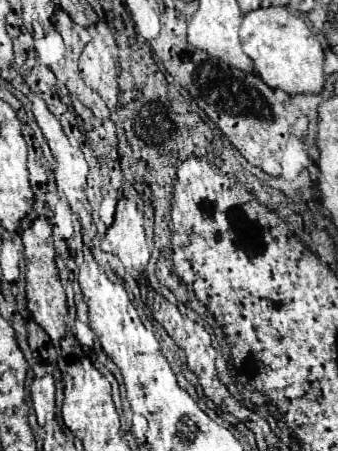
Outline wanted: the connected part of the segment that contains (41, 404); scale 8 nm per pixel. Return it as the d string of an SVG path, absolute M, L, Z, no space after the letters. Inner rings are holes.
M53 376L35 378L31 384L31 400L37 412L37 418L47 418L47 424L55 420L55 382Z

